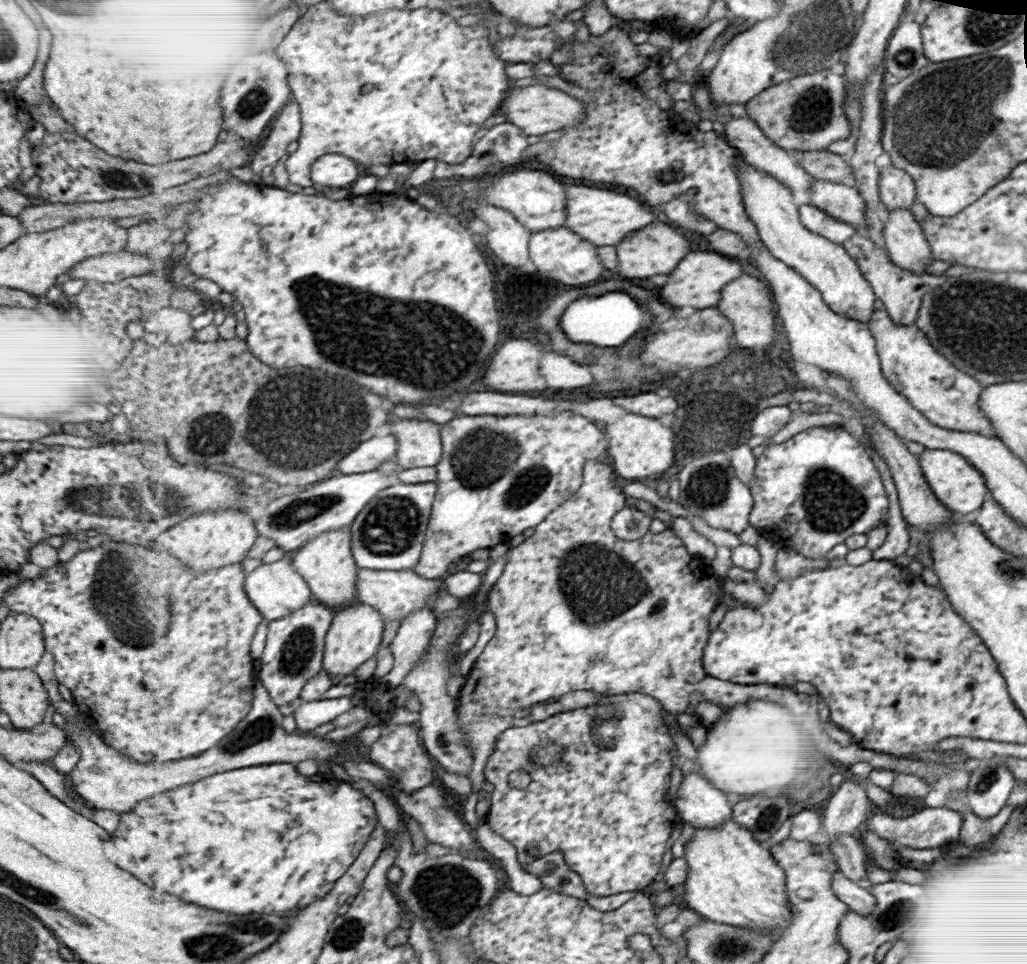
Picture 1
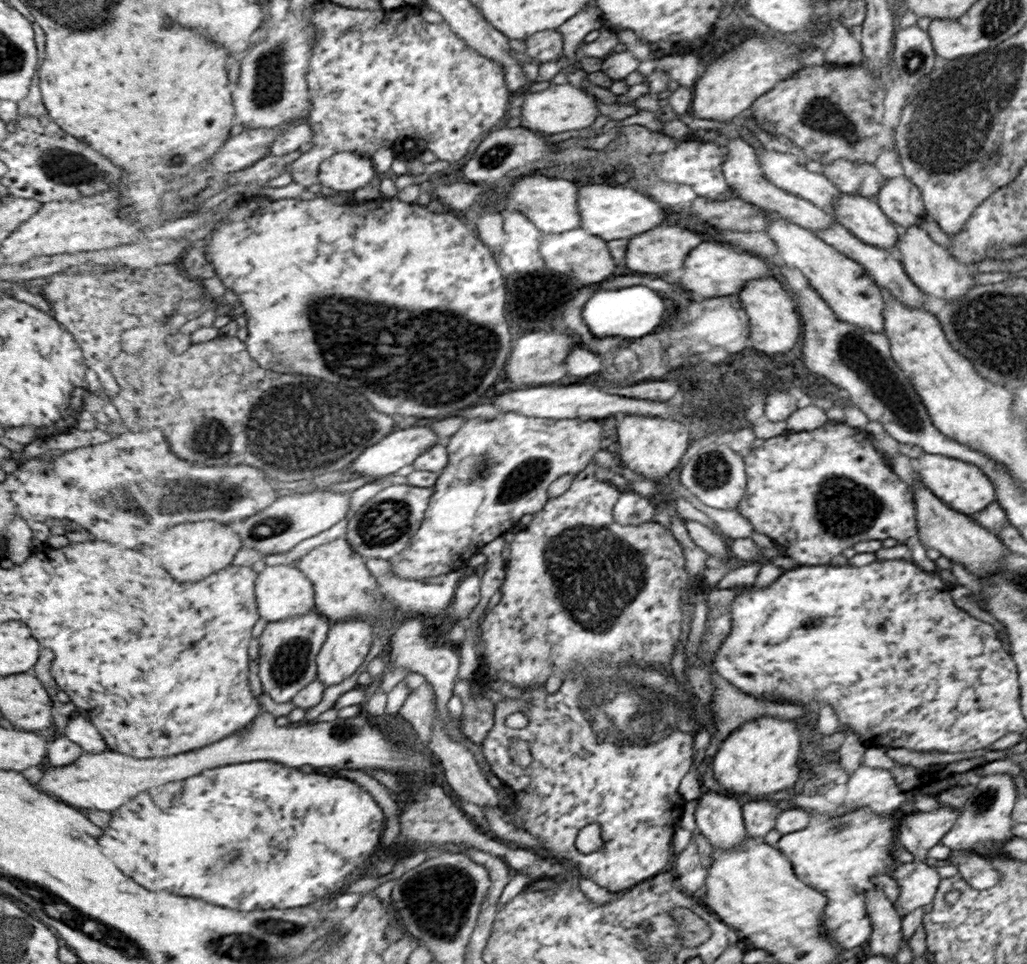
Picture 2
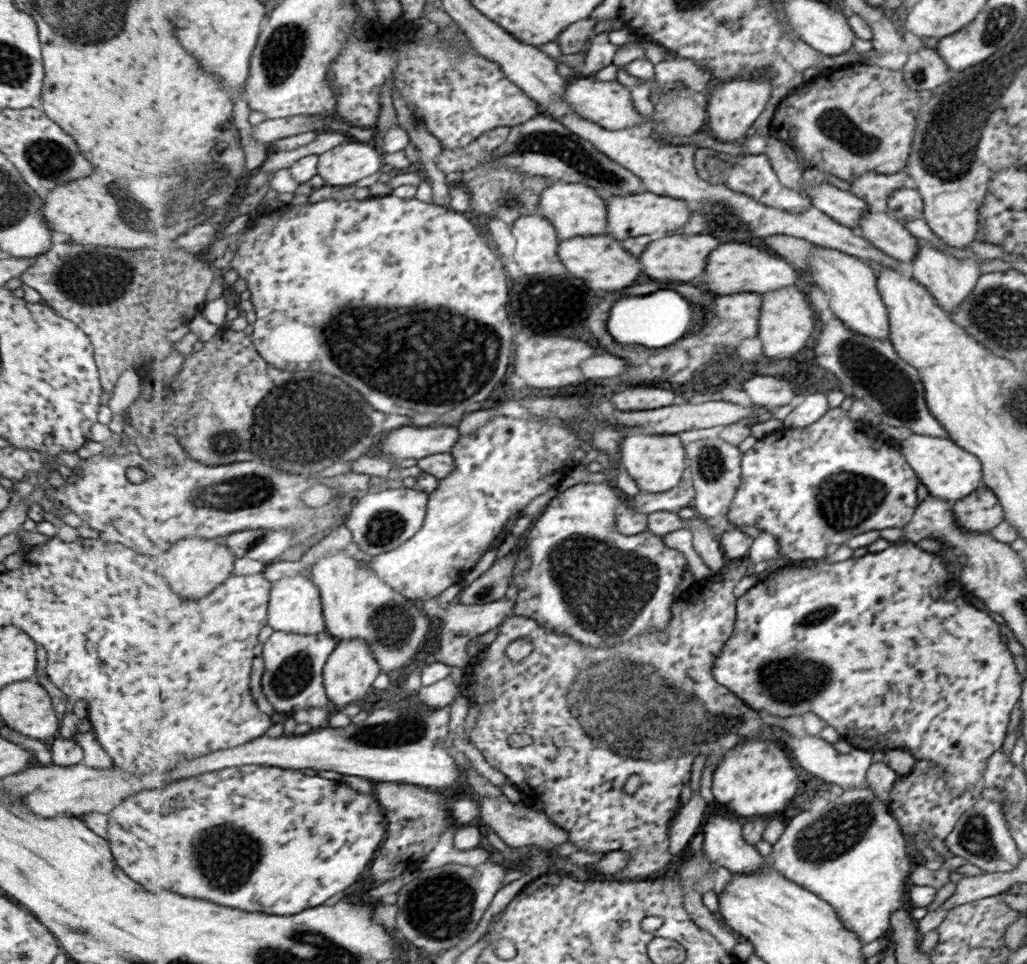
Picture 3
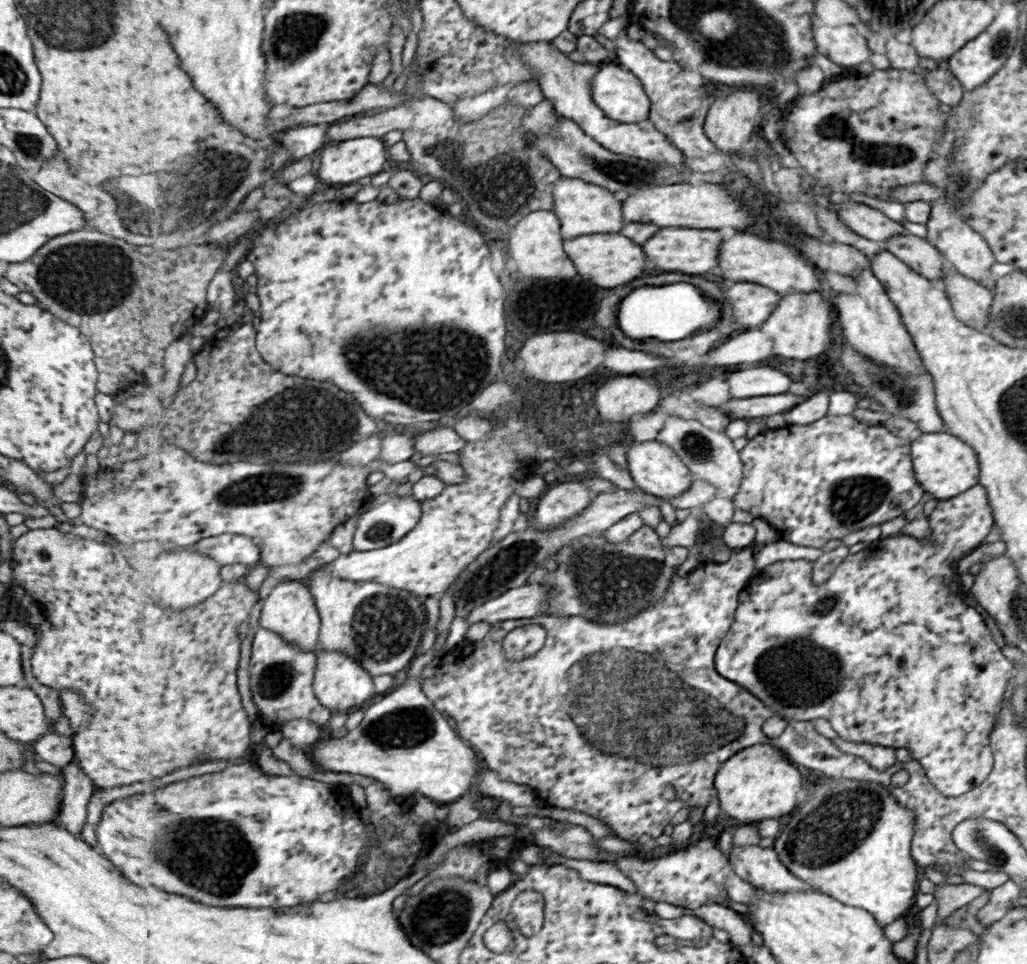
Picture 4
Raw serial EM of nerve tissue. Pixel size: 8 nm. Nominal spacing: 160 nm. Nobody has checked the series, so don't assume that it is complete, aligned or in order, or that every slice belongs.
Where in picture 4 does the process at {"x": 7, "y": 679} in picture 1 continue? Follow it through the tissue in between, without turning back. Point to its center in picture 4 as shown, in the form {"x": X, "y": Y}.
{"x": 17, "y": 712}

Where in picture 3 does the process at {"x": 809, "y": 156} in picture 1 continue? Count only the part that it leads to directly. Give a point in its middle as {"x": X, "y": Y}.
{"x": 874, "y": 189}

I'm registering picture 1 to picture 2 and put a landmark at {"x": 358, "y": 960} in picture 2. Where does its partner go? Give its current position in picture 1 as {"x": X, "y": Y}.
{"x": 361, "y": 962}

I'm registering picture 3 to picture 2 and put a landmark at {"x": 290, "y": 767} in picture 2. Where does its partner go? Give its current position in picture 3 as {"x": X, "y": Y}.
{"x": 293, "y": 771}

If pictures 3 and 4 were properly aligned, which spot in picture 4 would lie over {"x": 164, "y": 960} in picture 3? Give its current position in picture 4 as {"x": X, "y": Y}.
{"x": 152, "y": 960}

